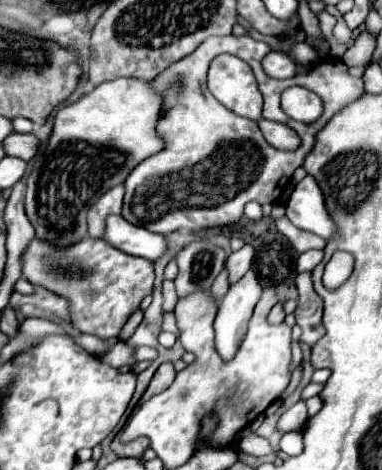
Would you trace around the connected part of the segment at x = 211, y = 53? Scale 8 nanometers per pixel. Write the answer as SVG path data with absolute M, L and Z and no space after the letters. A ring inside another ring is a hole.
M209 37L201 47L197 47L197 51L193 51L193 55L181 59L179 63L175 63L173 67L169 67L167 71L163 71L159 77L153 79L153 85L157 91L163 93L165 97L165 107L157 125L157 133L165 139L165 149L159 151L157 155L151 155L149 159L145 159L143 163L139 163L131 175L125 181L125 203L123 203L123 217L129 223L137 223L153 233L161 233L161 235L169 235L177 229L185 229L185 231L203 231L203 229L211 229L211 227L225 227L225 225L233 225L241 219L243 215L243 207L249 201L257 201L261 205L265 203L277 203L287 181L291 181L293 171L297 167L303 165L307 153L313 149L315 145L315 135L321 127L327 125L327 121L337 115L337 111L341 111L345 105L357 101L363 95L363 79L361 77L351 77L347 73L345 63L341 63L339 59L331 61L323 61L319 63L319 67L313 67L311 73L307 75L295 75L289 79L273 79L267 77L261 71L261 59L269 53L269 45L255 41L251 37ZM221 53L231 53L239 59L243 59L253 73L257 73L257 81L259 81L259 91L263 93L265 105L263 105L263 119L271 119L271 121L279 121L289 125L291 129L297 131L297 135L301 137L301 145L297 151L279 151L275 147L271 147L265 139L263 133L259 129L259 123L253 119L245 119L235 115L233 111L225 109L207 89L207 71L209 71L209 63L213 61L215 55ZM287 87L305 87L305 89L315 89L315 93L323 99L325 111L323 115L315 121L315 123L297 123L293 119L289 119L283 109L281 109L281 93ZM155 177L155 185L153 187L143 187L143 183L147 179Z

